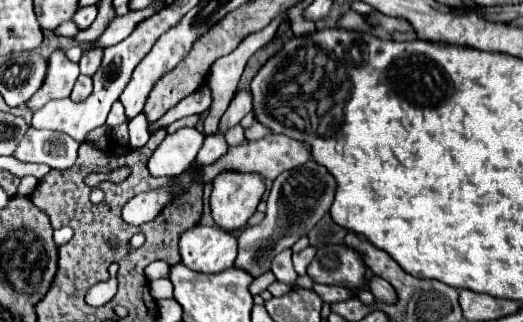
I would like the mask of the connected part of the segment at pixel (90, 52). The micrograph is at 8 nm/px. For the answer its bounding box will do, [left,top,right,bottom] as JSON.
[79,49,103,75]

